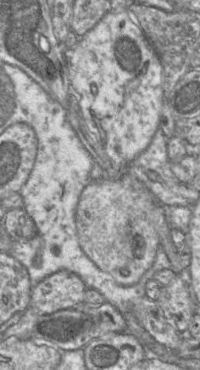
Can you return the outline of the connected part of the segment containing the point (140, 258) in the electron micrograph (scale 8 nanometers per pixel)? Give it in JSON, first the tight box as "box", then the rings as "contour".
{"box":[76,172,159,286],"contour":[[[123,172],[119,178],[89,182],[83,189],[76,210],[76,227],[79,245],[83,252],[99,269],[110,274],[122,286],[136,284],[142,275],[152,266],[159,239],[150,222],[150,205],[157,201],[147,186],[129,172]]]}

